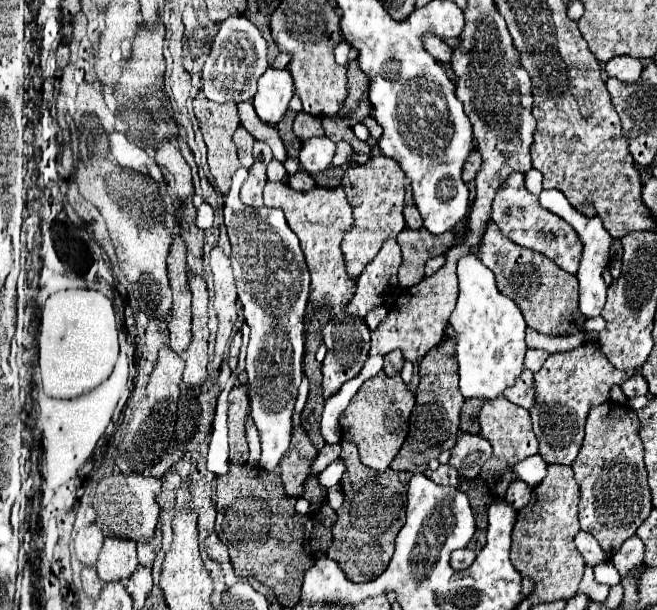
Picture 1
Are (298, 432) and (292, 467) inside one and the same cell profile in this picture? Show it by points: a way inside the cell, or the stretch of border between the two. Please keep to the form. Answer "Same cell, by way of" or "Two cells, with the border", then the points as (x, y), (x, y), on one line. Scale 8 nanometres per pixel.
Same cell, by way of (294, 450)

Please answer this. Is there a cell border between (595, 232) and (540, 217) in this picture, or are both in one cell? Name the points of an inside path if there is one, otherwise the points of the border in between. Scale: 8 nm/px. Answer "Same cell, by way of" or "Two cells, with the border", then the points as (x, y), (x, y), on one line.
Two cells, with the border (530, 192), (539, 196), (543, 207), (558, 215), (575, 230), (582, 243), (581, 257)

